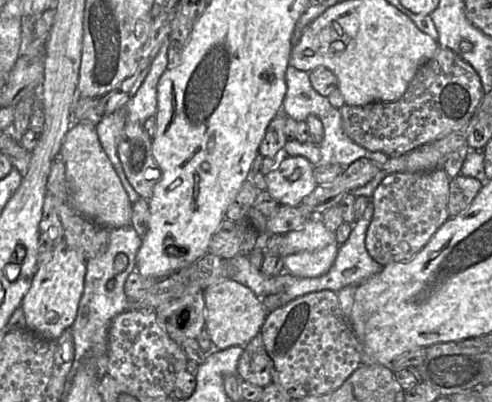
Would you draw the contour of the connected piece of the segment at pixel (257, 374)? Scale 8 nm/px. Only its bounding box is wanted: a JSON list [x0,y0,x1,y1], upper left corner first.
[237,332,273,386]

